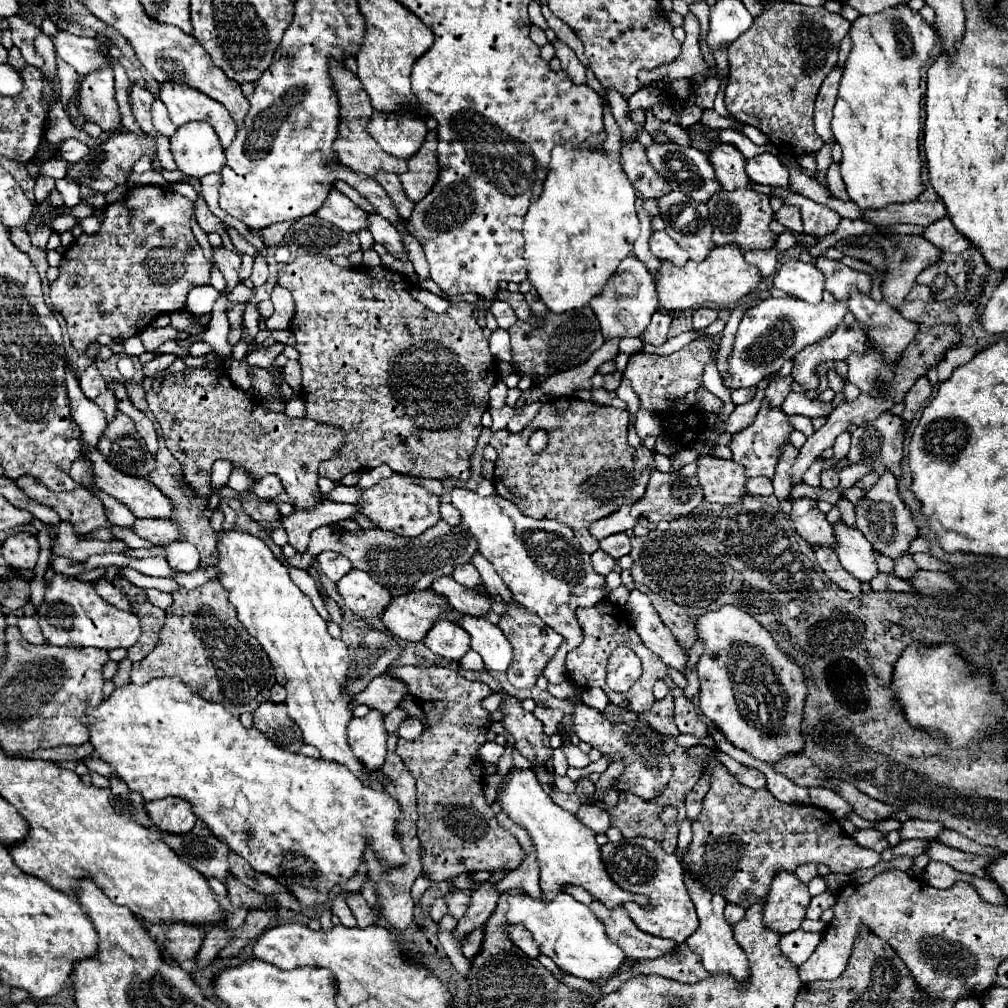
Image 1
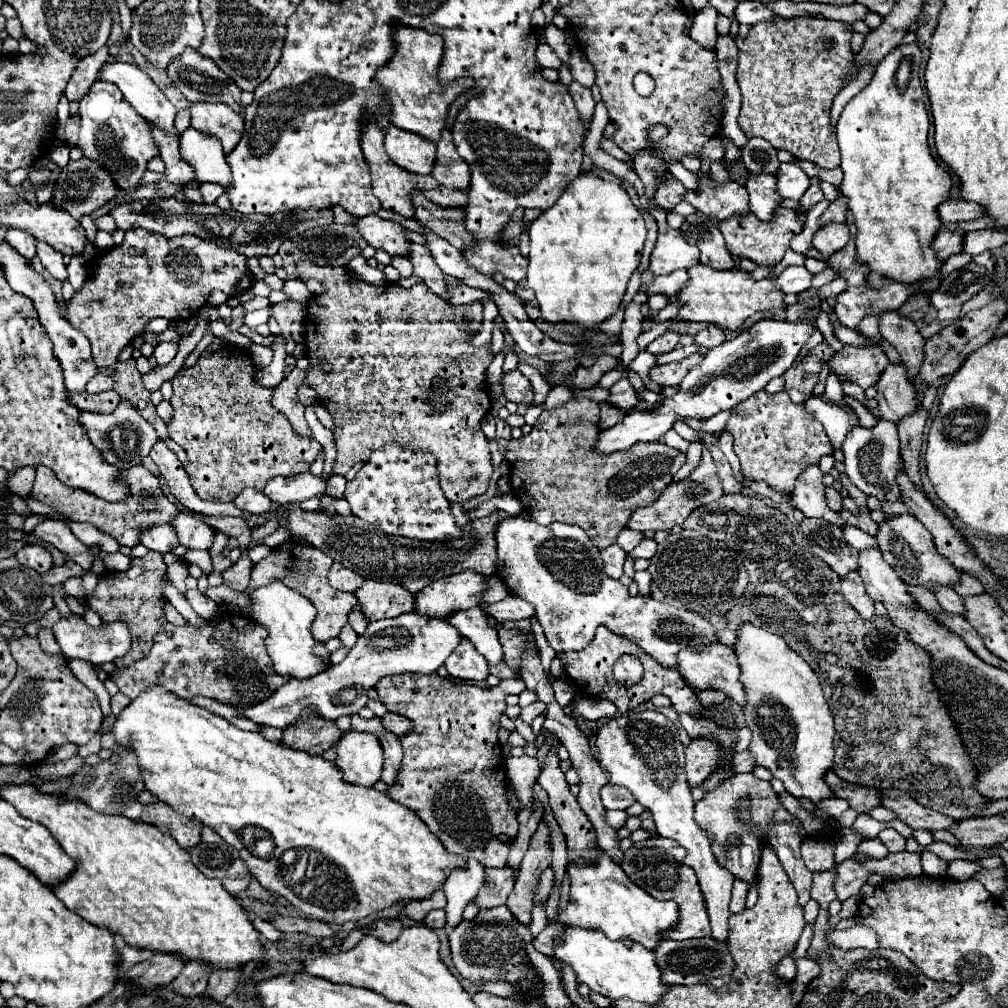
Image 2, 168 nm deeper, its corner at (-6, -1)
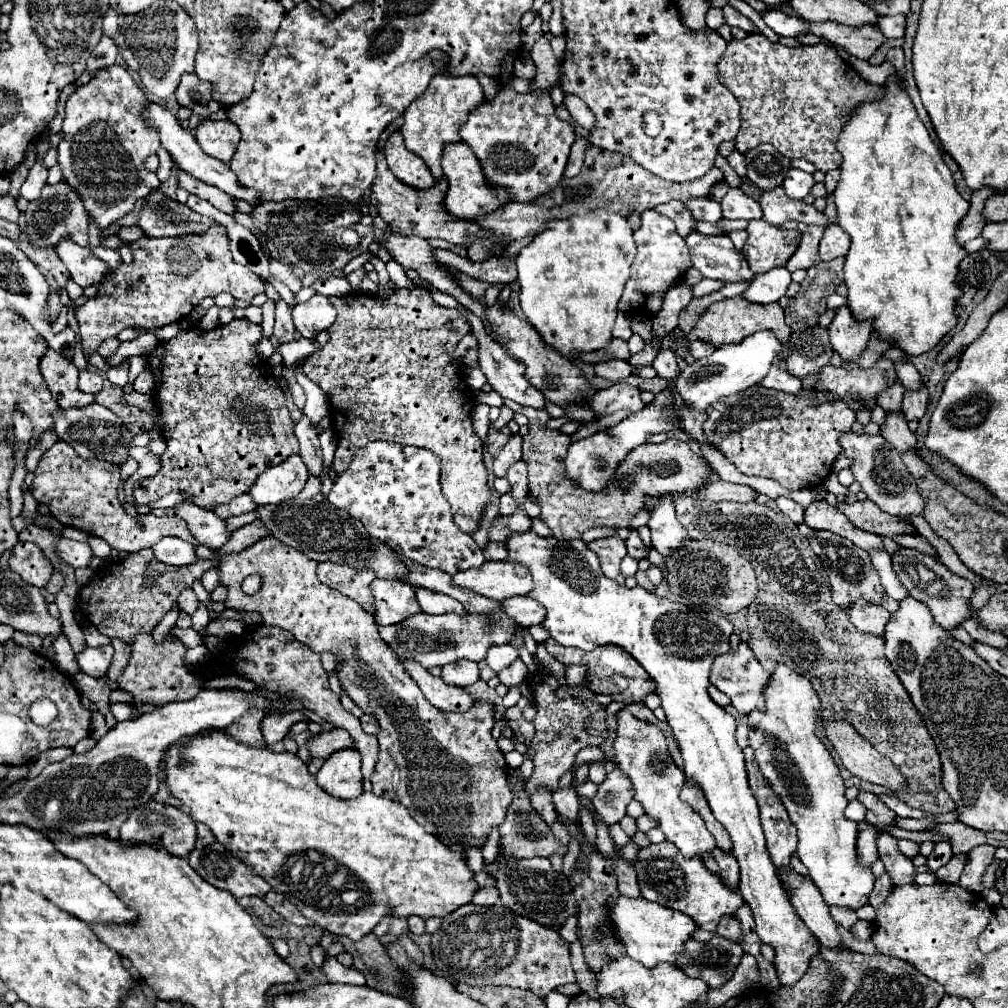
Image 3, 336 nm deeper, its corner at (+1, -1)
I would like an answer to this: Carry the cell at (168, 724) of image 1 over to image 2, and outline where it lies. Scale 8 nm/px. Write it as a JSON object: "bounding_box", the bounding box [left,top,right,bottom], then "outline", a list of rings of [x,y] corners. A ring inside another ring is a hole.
{"bounding_box":[111,685,465,925],"outline":[[[153,685],[149,689],[145,689],[141,693],[141,697],[137,697],[135,701],[131,701],[115,719],[111,735],[115,737],[117,745],[125,747],[131,745],[131,751],[137,757],[137,765],[141,769],[141,781],[145,785],[145,789],[155,795],[161,803],[165,803],[167,807],[171,807],[175,813],[185,815],[185,817],[195,817],[201,823],[213,827],[227,843],[235,845],[235,849],[241,851],[241,859],[245,861],[249,873],[269,891],[279,893],[281,897],[285,897],[287,901],[291,901],[297,909],[301,909],[307,917],[325,921],[329,925],[343,925],[347,921],[359,921],[367,915],[371,915],[373,911],[381,911],[385,907],[389,907],[393,901],[399,899],[425,899],[431,897],[431,893],[435,889],[439,889],[439,885],[447,879],[447,875],[455,869],[455,867],[463,867],[465,859],[447,853],[447,849],[443,849],[441,841],[427,829],[427,825],[407,807],[403,807],[401,803],[397,803],[395,799],[391,799],[387,793],[381,793],[373,787],[363,787],[363,785],[353,785],[347,783],[343,779],[341,769],[331,763],[325,761],[323,757],[315,757],[309,755],[305,751],[295,751],[295,749],[287,749],[281,743],[273,743],[263,739],[259,733],[253,731],[243,731],[237,729],[235,725],[231,725],[227,719],[207,711],[205,707],[199,707],[195,703],[191,703],[189,699],[183,699],[171,691],[163,691],[161,685]],[[259,839],[269,839],[269,853],[257,853],[257,841]]]}

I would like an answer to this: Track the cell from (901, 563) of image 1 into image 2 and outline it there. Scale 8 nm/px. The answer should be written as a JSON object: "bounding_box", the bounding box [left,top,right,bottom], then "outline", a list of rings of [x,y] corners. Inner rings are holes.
{"bounding_box":[933,585,963,615],"outline":[[[935,585],[935,587],[933,587],[933,593],[935,593],[935,597],[937,597],[939,605],[941,605],[945,611],[963,615],[963,605],[961,605],[961,599],[959,599],[959,595],[957,595],[951,587],[945,587],[945,585]]]}

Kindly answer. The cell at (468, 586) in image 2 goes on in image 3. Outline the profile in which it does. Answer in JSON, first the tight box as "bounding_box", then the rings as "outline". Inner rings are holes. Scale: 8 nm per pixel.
{"bounding_box":[452,561,534,601],"outline":[[[486,561],[478,569],[456,573],[452,581],[496,601],[528,595],[534,589],[530,571],[524,565],[510,561]]]}

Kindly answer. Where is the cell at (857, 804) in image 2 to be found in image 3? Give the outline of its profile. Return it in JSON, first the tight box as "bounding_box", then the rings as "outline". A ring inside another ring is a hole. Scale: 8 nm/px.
{"bounding_box":[858,791,896,831],"outline":[[[860,791],[858,801],[862,801],[862,803],[866,805],[866,809],[868,809],[868,817],[866,817],[866,821],[868,821],[870,825],[874,825],[874,827],[878,827],[878,829],[882,829],[882,831],[894,827],[894,823],[896,823],[896,815],[890,813],[890,809],[888,809],[888,807],[874,795],[874,793]]]}

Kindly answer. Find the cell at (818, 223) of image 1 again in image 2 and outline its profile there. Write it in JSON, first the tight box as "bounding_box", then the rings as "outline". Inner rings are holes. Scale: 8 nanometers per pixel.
{"bounding_box":[813,223,849,253],"outline":[[[831,223],[823,225],[815,235],[813,235],[813,247],[821,253],[835,253],[837,249],[843,249],[849,241],[849,227],[847,223]]]}

